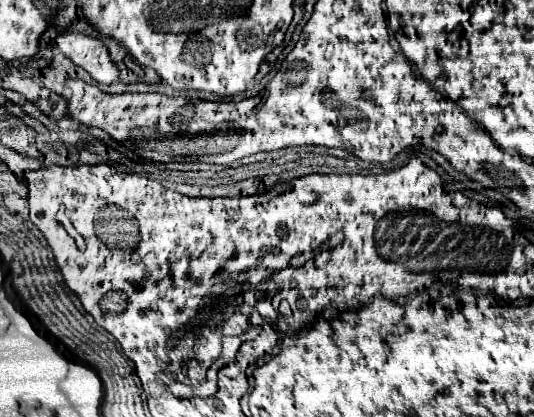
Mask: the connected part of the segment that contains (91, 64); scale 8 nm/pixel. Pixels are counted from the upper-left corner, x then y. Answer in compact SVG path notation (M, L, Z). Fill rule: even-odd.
M66 32L56 38L56 44L66 58L84 68L96 82L114 84L120 80L120 70L102 40L80 32Z

